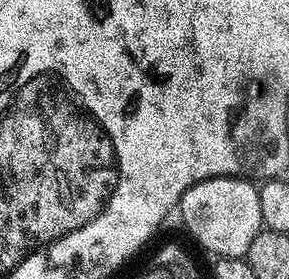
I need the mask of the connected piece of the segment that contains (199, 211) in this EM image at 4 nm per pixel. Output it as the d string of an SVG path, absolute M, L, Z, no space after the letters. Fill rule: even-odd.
M208 178L192 186L181 197L179 211L185 230L206 250L217 258L244 258L251 240L261 231L259 189L243 178Z

